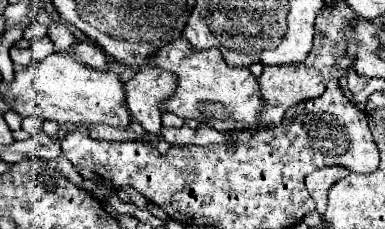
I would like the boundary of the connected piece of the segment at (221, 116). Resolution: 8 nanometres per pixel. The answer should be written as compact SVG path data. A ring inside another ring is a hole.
M178 38L160 48L160 52L152 56L150 64L178 74L176 94L162 104L162 112L174 112L180 118L194 118L196 122L222 132L252 128L260 122L266 100L260 92L258 78L248 68L228 68L218 48L198 52L188 44L188 40Z

